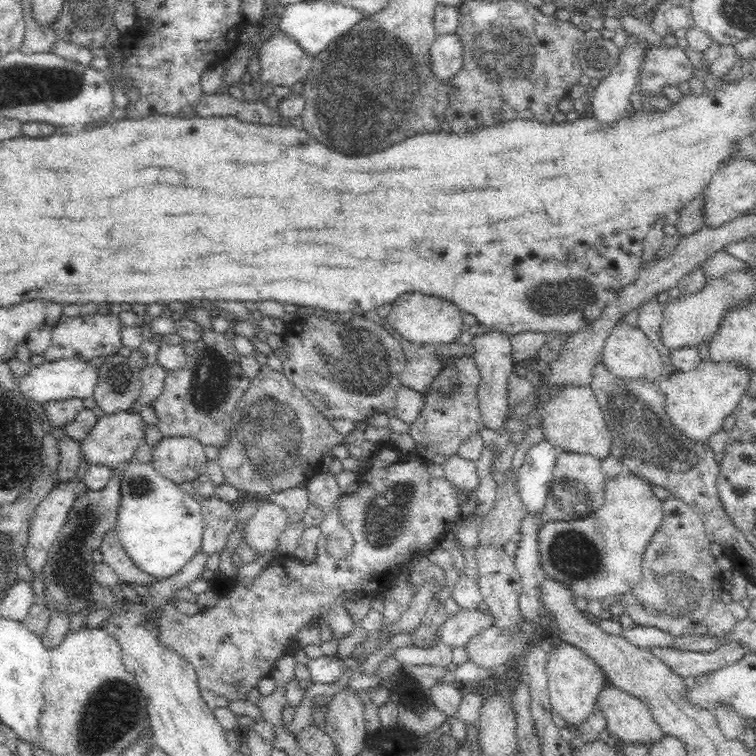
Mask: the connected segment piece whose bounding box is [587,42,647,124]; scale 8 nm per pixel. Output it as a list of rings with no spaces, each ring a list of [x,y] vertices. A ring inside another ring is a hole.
[[[627,42],[625,49],[620,50],[612,72],[601,79],[599,85],[587,96],[587,113],[592,118],[601,124],[612,124],[630,111],[630,96],[637,84],[638,71],[646,53],[647,50],[638,43]]]

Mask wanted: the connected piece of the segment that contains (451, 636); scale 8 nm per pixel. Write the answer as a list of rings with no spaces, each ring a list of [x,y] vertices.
[[[485,607],[476,610],[461,608],[456,614],[450,615],[437,630],[437,638],[441,644],[450,648],[465,646],[481,630],[493,624],[493,614]]]

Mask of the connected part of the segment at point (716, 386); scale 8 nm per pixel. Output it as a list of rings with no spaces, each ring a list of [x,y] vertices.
[[[702,361],[700,366],[696,366],[688,372],[674,370],[668,376],[660,377],[658,382],[659,389],[665,396],[665,414],[668,415],[672,426],[685,434],[690,441],[706,441],[712,437],[712,434],[722,429],[722,424],[726,416],[736,408],[740,397],[744,396],[745,390],[748,388],[752,370],[749,370],[745,364],[739,366],[733,362],[712,362]]]

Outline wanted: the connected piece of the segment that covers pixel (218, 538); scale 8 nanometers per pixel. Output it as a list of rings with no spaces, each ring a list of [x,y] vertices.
[[[214,496],[200,504],[204,522],[200,552],[210,556],[226,546],[228,536],[237,527],[237,512],[230,503]]]

